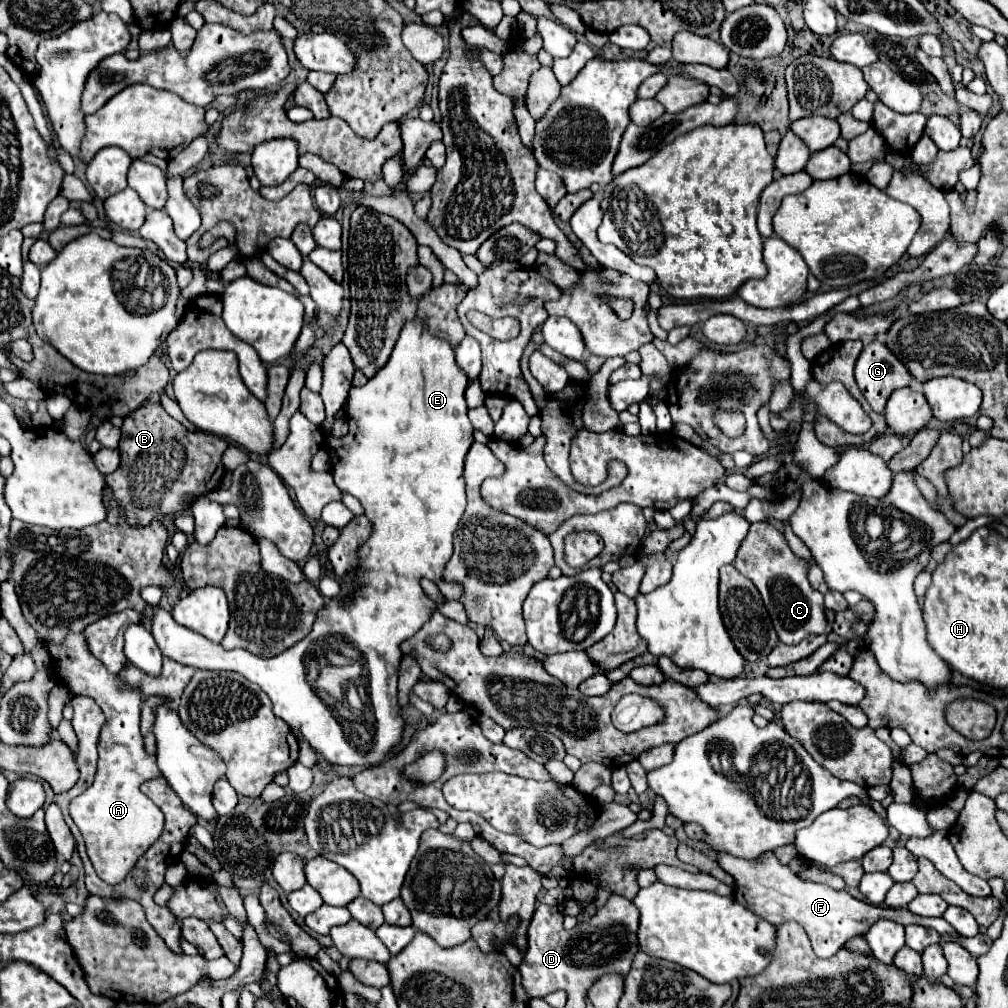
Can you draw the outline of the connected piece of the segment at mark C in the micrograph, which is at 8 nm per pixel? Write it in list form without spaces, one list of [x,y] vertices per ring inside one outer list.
[[[752,523],[748,537],[736,553],[734,567],[760,591],[782,643],[796,645],[808,635],[828,635],[832,631],[832,619],[824,607],[824,595],[812,589],[804,561],[794,557],[786,539],[770,523]]]

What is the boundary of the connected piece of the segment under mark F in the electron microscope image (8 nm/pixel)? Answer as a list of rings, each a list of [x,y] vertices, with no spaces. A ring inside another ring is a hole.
[[[774,851],[762,853],[760,857],[756,857],[756,861],[744,861],[744,859],[732,857],[730,853],[716,853],[716,861],[726,869],[726,873],[730,873],[736,879],[736,889],[734,889],[736,901],[752,909],[762,919],[772,921],[774,925],[780,925],[788,919],[800,923],[810,937],[814,953],[822,959],[838,953],[848,939],[864,935],[872,927],[872,923],[876,923],[878,919],[892,919],[902,925],[910,925],[910,923],[924,925],[924,927],[936,929],[940,935],[954,933],[954,929],[942,917],[930,919],[930,917],[914,915],[910,909],[890,909],[890,907],[870,905],[866,901],[854,899],[844,889],[836,891],[828,885],[804,881],[788,865],[782,865],[778,857],[774,855]]]

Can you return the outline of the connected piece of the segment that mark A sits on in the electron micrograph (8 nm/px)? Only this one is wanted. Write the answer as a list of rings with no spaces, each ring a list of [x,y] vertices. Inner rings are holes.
[[[68,633],[62,643],[62,651],[68,657],[66,687],[74,695],[92,697],[106,715],[106,731],[98,741],[98,773],[92,787],[70,803],[70,815],[80,827],[88,857],[96,873],[108,885],[118,885],[130,873],[132,865],[156,843],[164,827],[162,811],[142,795],[140,785],[146,779],[162,777],[156,765],[156,755],[148,755],[140,735],[142,693],[140,689],[128,689],[120,675],[112,675],[104,665],[88,653],[88,645],[82,633]]]

